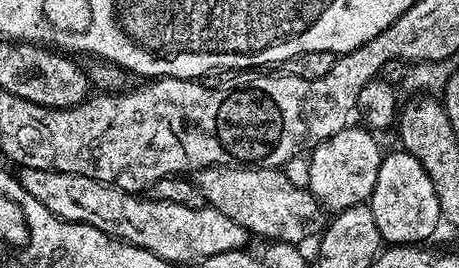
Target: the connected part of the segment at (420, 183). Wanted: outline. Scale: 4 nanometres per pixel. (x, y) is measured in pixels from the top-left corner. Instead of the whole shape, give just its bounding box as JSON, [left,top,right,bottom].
[370,150,442,246]

